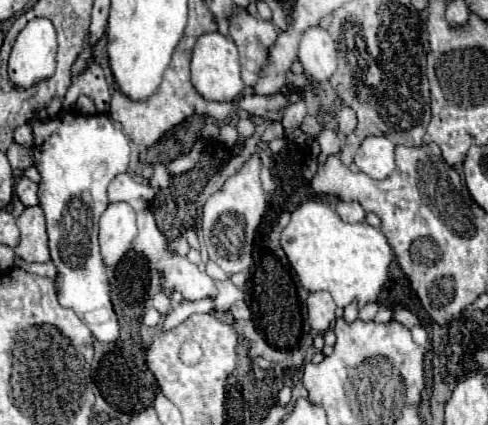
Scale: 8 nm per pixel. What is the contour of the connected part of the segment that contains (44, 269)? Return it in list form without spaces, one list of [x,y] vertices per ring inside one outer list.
[[[16,258],[16,266],[22,268],[22,270],[26,270],[26,272],[38,274],[38,276],[54,278],[54,274],[56,274],[56,266],[52,262],[46,262],[46,264],[30,264],[30,262],[24,262],[22,258]]]

